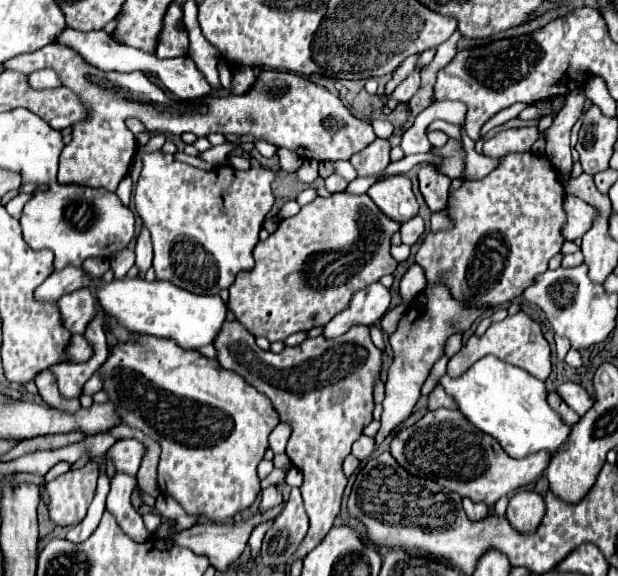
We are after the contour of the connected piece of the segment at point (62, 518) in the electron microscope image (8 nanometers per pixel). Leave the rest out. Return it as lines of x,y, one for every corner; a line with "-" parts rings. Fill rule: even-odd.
87,462
83,468
69,470
65,476
47,484
49,490
49,516
59,526
79,524
95,496
99,464

